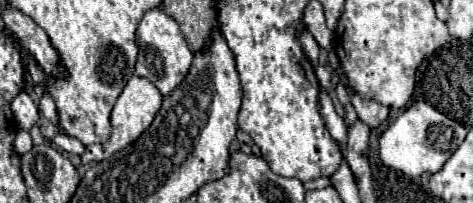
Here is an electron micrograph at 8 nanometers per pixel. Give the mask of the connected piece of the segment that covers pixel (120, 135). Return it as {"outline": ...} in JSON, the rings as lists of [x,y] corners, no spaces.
{"outline":[[[133,76],[133,78],[125,84],[125,88],[123,88],[123,92],[119,94],[119,98],[117,98],[117,102],[115,102],[115,108],[113,108],[113,112],[111,112],[111,126],[113,126],[111,138],[103,144],[103,148],[87,146],[85,152],[81,154],[81,164],[93,162],[93,160],[95,160],[95,162],[105,160],[107,156],[113,156],[115,152],[119,152],[119,150],[123,150],[125,146],[129,146],[131,142],[135,142],[135,140],[151,126],[155,114],[157,114],[159,108],[161,108],[161,100],[163,100],[163,96],[161,96],[161,92],[151,84],[151,80],[141,78],[141,76]]]}

